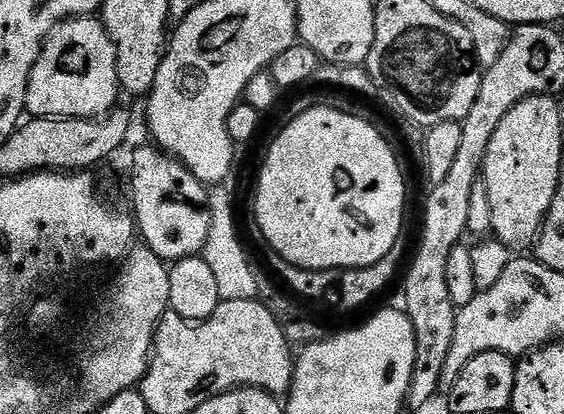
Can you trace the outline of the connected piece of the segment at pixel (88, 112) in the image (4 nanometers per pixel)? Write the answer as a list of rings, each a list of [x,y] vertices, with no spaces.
[[[99,18],[64,20],[43,43],[43,52],[31,71],[26,111],[32,117],[49,116],[90,120],[102,118],[121,96],[115,47]]]

